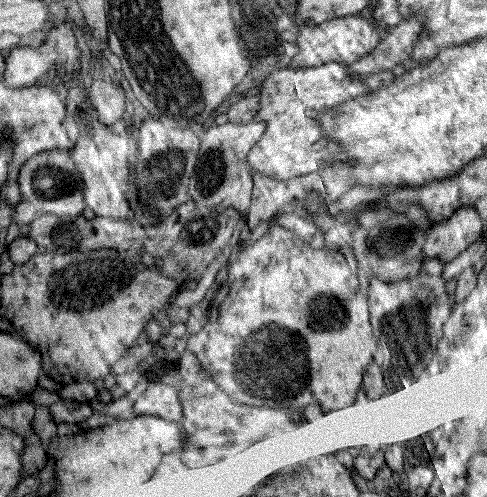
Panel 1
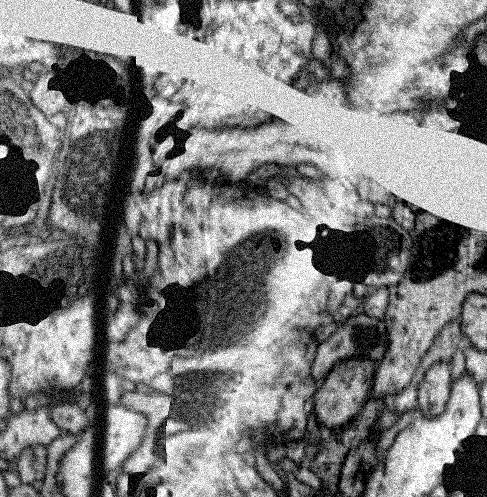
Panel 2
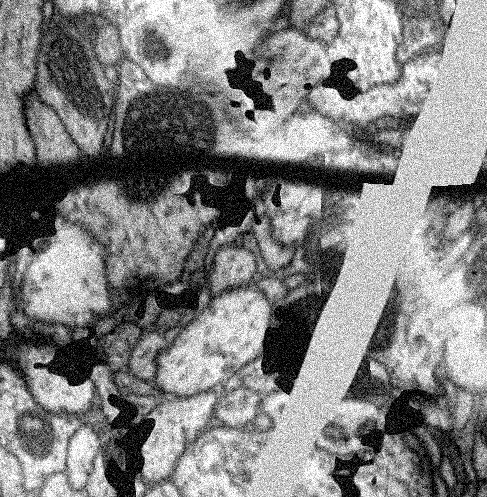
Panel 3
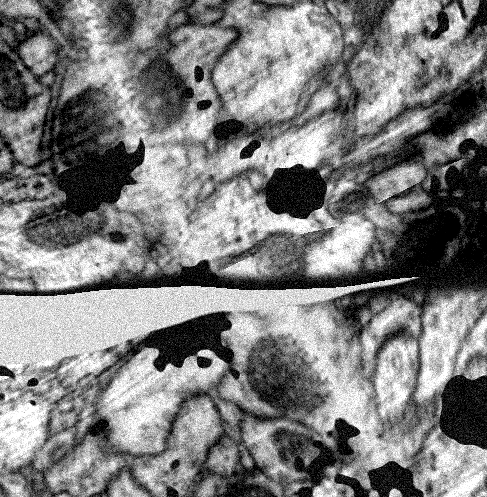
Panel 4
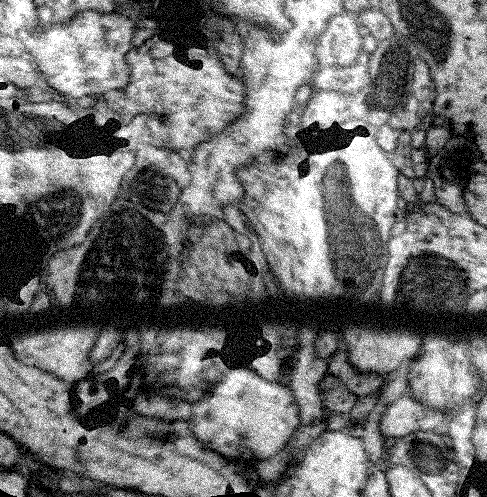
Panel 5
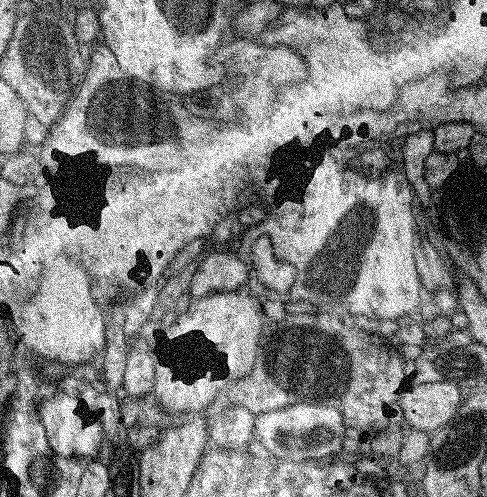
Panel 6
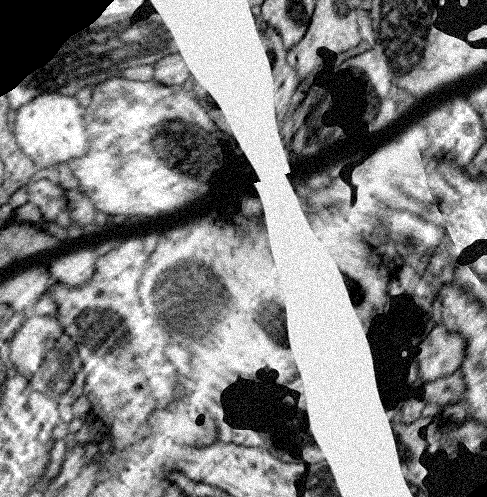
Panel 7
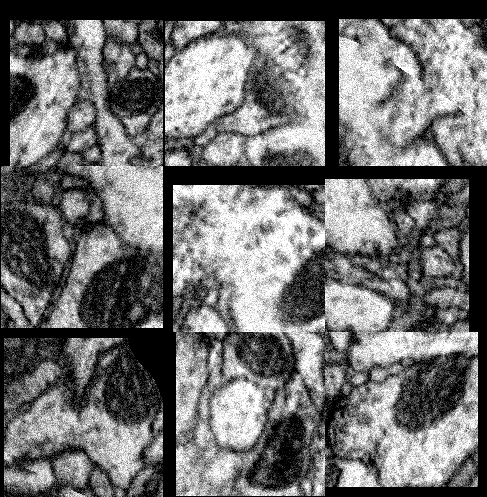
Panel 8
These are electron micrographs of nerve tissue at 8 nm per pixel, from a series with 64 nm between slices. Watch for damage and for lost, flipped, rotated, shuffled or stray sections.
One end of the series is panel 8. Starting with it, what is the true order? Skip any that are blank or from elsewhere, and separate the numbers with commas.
8, 6, 3, 5, 2, 4, 7, 1

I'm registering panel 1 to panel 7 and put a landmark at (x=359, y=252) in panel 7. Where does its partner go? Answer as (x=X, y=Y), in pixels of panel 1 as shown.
(x=317, y=259)

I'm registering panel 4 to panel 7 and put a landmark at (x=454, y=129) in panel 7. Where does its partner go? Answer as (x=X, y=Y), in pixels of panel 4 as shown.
(x=306, y=32)

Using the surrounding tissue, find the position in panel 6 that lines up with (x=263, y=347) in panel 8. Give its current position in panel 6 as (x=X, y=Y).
(x=463, y=359)

